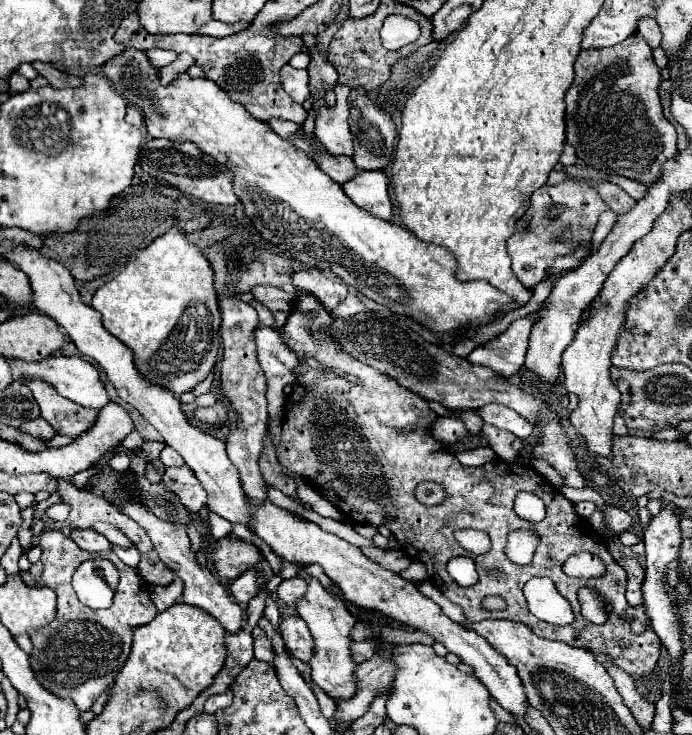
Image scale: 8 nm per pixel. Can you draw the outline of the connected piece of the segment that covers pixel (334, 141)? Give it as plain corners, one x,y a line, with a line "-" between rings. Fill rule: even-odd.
336,84
334,94
336,94
336,104
334,108
322,106
320,114
315,121
315,135
326,146
326,150
334,156
354,154
353,136
348,124
350,116
350,106
348,106
348,96
350,88

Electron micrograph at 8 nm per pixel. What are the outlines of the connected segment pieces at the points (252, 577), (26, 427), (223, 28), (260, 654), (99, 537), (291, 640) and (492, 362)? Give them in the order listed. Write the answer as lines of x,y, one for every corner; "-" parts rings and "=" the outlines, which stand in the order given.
250,568
242,576
234,578
230,584
230,594
234,596
234,600
238,600
238,604
246,604
250,598
254,598
254,594
260,588
260,582
258,582
260,578
264,578
264,576
258,574
256,568
=
36,418
36,420
32,420
32,422
24,422
24,424
20,426
20,430
28,432
30,436
38,436
38,438
42,438
42,440
50,440
50,438
56,436
56,430
54,430
46,420
42,420
42,418
=
212,20
210,24
206,24
206,28
202,28
202,32
198,34
206,34
206,36
230,36
236,34
240,30
244,30
248,26
248,22
236,22
236,24
228,24
228,22
220,22
220,20
=
256,626
252,630
252,636
254,636
254,654
256,654
256,658
258,660
264,660
268,664
274,664
276,654
274,654
274,648
270,644
272,640
266,636
266,632
260,626
=
74,528
70,538
86,552
104,554
104,552
112,550
112,544
108,542
108,538
104,534
100,534
100,532
94,532
94,530
78,530
78,528
=
292,616
280,622
280,634
284,638
286,648
292,656
300,658
302,662
310,662
314,656
314,638
300,616
=
534,314
514,320
498,338
474,348
466,360
470,364
488,366
500,376
514,376
524,366
530,324
534,324

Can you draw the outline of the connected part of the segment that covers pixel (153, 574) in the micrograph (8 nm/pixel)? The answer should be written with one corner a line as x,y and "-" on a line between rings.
148,552
146,556
142,556
136,570
144,580
148,580
152,584
160,584
160,586
170,584
174,578
172,570
166,564
162,564
162,560
158,560
156,552

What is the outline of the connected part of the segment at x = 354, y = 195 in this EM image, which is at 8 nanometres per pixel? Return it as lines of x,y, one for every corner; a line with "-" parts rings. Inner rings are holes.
360,170
354,180
342,184
346,196
376,218
392,220
392,200
388,194
388,176
384,170

